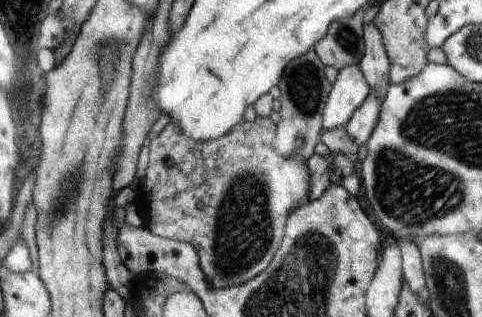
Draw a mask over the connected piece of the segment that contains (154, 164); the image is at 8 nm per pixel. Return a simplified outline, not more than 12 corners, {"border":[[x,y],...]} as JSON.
{"border":[[269,117],[145,150],[143,227],[214,289],[270,265],[309,201]]}

